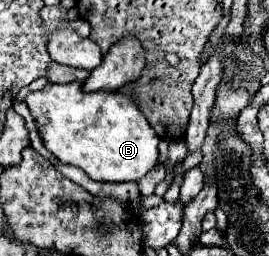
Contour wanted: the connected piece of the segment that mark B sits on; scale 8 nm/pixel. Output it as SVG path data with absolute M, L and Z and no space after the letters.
M48 83L44 89L28 93L26 105L36 119L46 149L52 151L60 163L82 169L94 181L108 181L108 183L138 181L158 163L160 139L156 131L152 131L152 127L148 125L144 113L140 113L136 101L132 101L130 97L124 97L116 91L84 93L80 83L66 83L66 85Z

